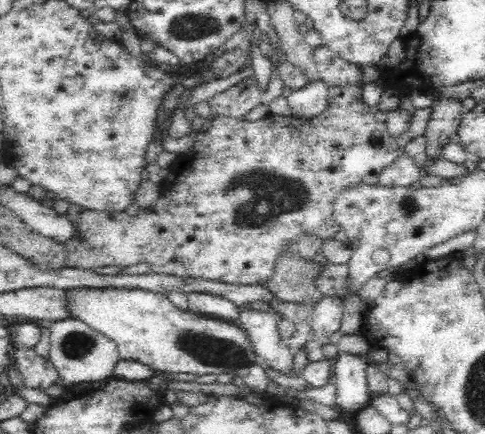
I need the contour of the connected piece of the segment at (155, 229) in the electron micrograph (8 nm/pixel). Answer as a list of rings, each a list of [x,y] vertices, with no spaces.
[[[345,83],[341,85],[331,85],[328,88],[327,107],[317,116],[310,120],[304,118],[295,118],[291,116],[281,116],[270,113],[265,117],[255,120],[237,120],[229,116],[215,115],[212,120],[205,122],[195,135],[193,147],[189,153],[178,155],[175,161],[170,165],[166,180],[160,185],[161,197],[148,210],[141,210],[135,216],[129,216],[125,212],[108,211],[98,212],[86,210],[79,205],[69,204],[66,216],[78,231],[78,240],[71,240],[64,243],[67,250],[67,267],[95,270],[97,267],[121,266],[123,268],[147,262],[151,268],[150,272],[162,275],[171,275],[183,278],[200,278],[208,281],[220,282],[229,285],[256,285],[266,284],[275,270],[277,258],[282,255],[285,245],[291,246],[293,239],[299,233],[315,234],[317,237],[325,240],[326,237],[333,236],[339,231],[339,226],[333,220],[331,214],[331,203],[337,197],[339,191],[347,189],[349,185],[359,184],[360,182],[375,185],[378,183],[379,173],[383,168],[391,165],[399,156],[402,155],[403,148],[411,139],[423,135],[429,125],[432,109],[427,107],[421,108],[411,116],[409,129],[402,136],[391,138],[387,132],[386,124],[379,122],[375,118],[375,109],[368,106],[363,99],[363,90],[357,84]]]

